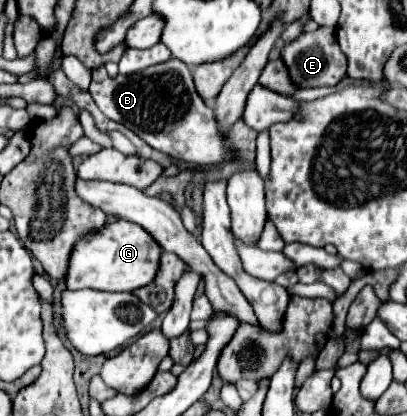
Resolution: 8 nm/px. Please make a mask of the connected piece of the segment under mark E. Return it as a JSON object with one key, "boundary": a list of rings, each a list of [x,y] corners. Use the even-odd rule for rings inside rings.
{"boundary":[[[318,28],[316,32],[306,32],[294,42],[282,48],[282,60],[286,62],[292,82],[298,88],[320,88],[320,86],[334,86],[346,74],[346,56],[342,54],[336,42],[334,28]]]}

